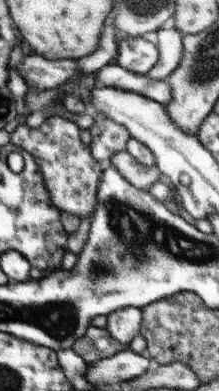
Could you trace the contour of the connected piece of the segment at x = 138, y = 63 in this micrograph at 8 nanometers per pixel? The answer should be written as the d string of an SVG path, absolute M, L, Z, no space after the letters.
M141 37L117 40L117 63L133 73L146 74L159 60L158 46Z

